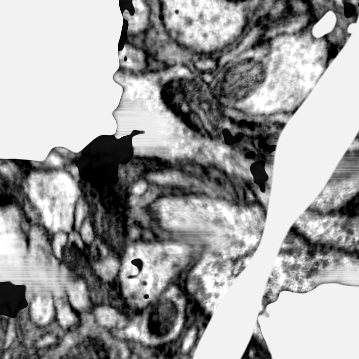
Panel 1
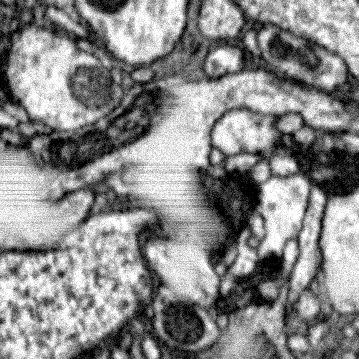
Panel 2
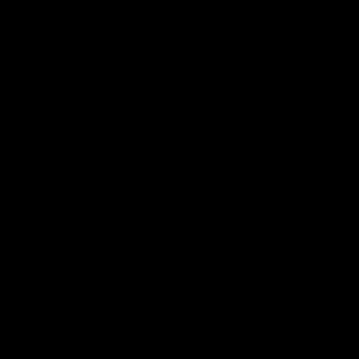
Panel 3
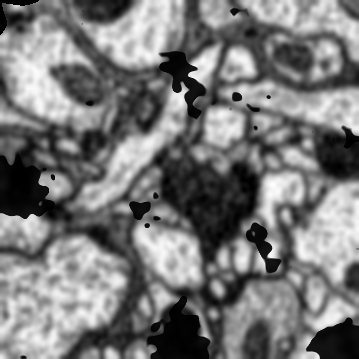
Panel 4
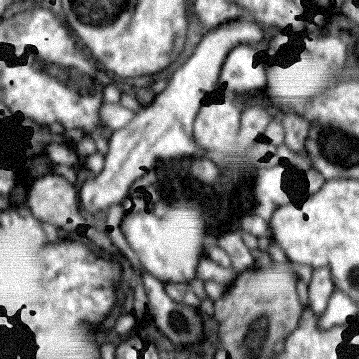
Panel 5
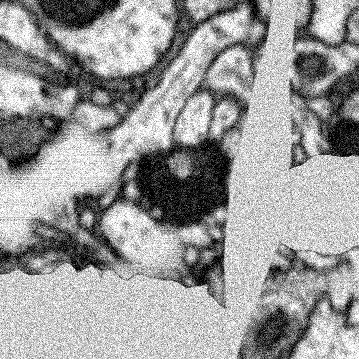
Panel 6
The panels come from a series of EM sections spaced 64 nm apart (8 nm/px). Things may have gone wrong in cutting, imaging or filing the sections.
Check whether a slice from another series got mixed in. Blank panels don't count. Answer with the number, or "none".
none

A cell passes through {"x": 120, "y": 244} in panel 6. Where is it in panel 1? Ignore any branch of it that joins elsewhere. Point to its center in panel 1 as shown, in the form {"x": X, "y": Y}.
{"x": 147, "y": 268}

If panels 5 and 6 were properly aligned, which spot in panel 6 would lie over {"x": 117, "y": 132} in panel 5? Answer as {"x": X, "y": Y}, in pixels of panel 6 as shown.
{"x": 107, "y": 130}

